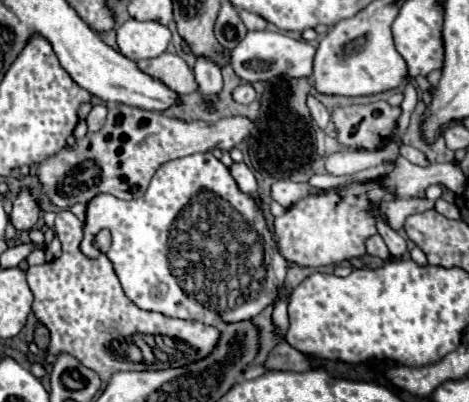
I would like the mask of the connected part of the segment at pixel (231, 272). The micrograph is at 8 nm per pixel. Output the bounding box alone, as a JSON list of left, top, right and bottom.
[79,153,289,325]

